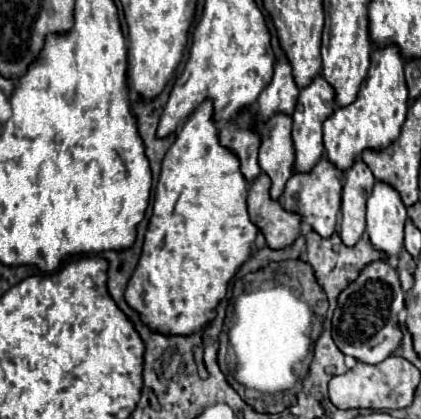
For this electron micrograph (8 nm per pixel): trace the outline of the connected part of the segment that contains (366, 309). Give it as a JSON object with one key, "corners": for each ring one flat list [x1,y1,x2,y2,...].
{"corners":[[387,260,367,264,359,278,339,294,339,306,333,314,333,340,337,348,367,364,383,362,401,344,401,330,397,324,401,308,403,292,397,270]]}

